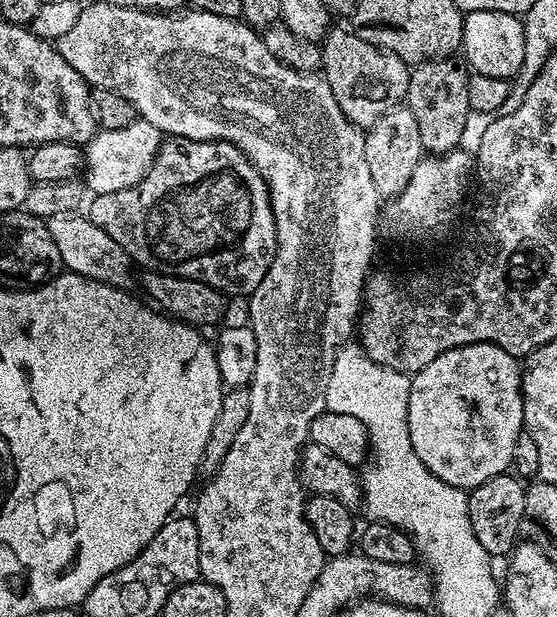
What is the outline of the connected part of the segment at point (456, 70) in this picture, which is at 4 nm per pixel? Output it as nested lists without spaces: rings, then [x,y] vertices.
[[[453,59],[425,61],[416,66],[409,74],[409,86],[404,104],[415,115],[419,126],[419,139],[423,150],[429,155],[449,153],[458,148],[465,137],[465,128],[469,125],[471,110],[467,103],[467,83],[469,73],[460,69]]]

